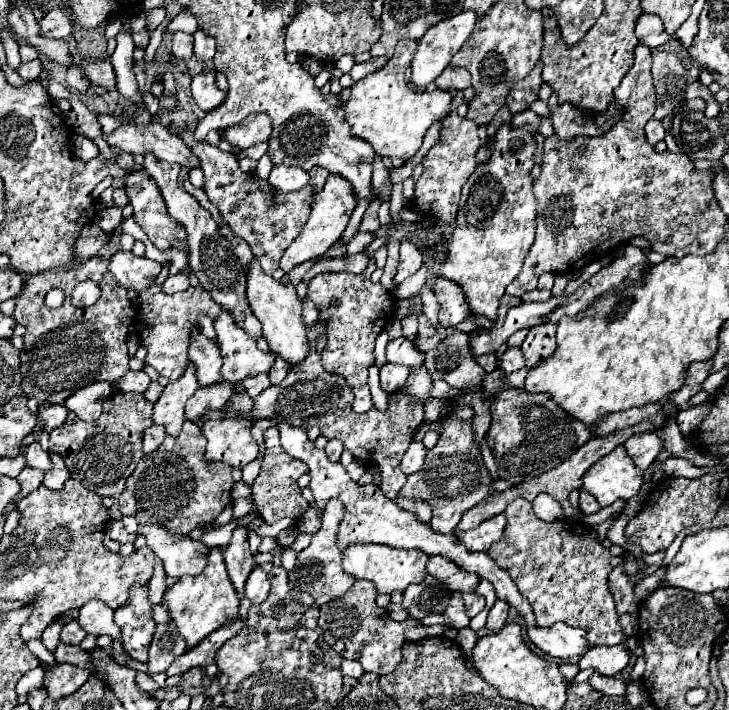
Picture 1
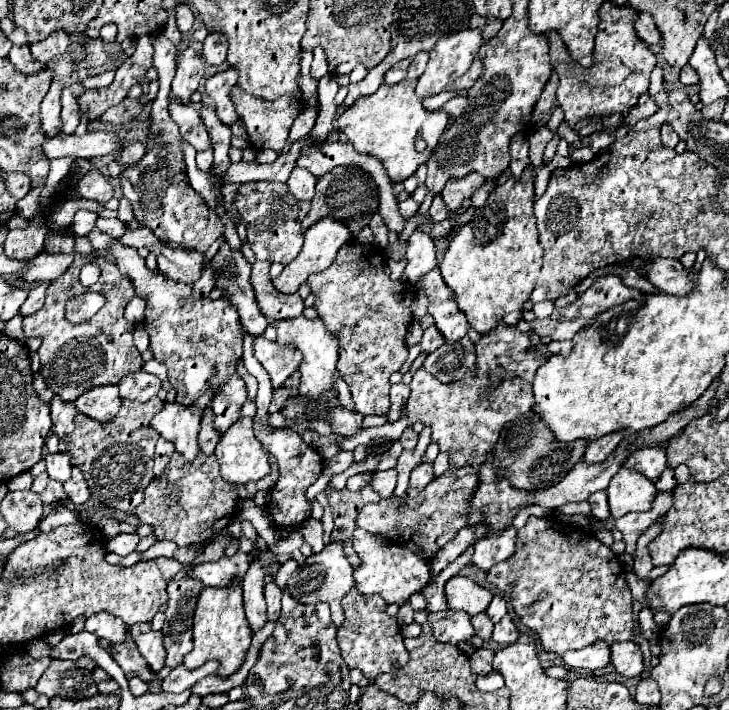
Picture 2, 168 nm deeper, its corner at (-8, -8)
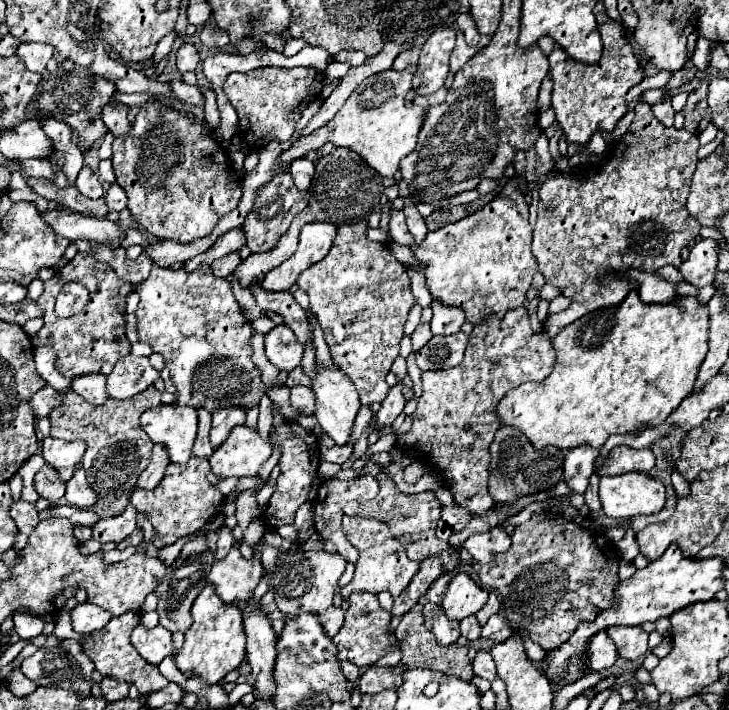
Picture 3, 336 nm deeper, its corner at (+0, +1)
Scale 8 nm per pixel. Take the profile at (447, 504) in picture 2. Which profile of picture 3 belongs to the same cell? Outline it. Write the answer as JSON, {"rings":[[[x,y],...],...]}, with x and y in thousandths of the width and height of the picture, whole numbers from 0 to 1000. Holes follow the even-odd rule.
{"rings":[[[524,675],[521,677],[521,692],[519,697],[510,703],[510,706],[502,706],[502,708],[491,708],[491,706],[480,706],[475,714],[472,714],[472,723],[475,725],[494,725],[494,728],[510,728],[510,731],[519,731],[524,737],[529,737],[535,742],[535,751],[554,768],[557,779],[562,787],[568,790],[576,790],[587,782],[595,782],[601,779],[606,785],[606,796],[609,796],[609,804],[617,804],[628,796],[631,787],[620,785],[623,779],[617,776],[615,765],[606,762],[606,759],[595,759],[595,737],[601,737],[604,731],[604,723],[606,723],[606,711],[604,706],[598,703],[595,692],[582,692],[582,694],[573,694],[573,697],[557,697],[551,694],[538,675]]]}

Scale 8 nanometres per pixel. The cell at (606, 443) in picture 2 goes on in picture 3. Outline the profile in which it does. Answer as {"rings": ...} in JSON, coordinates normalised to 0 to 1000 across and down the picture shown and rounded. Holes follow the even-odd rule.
{"rings":[[[793,627],[776,638],[774,646],[774,675],[787,694],[798,694],[804,689],[807,672],[815,666],[815,646],[820,644],[820,632],[809,627]]]}

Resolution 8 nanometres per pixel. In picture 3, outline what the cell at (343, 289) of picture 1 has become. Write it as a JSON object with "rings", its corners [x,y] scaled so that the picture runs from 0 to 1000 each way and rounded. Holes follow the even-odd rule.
{"rings":[[[499,311],[488,317],[466,317],[453,356],[442,368],[425,373],[412,385],[409,404],[417,407],[425,418],[425,438],[433,444],[444,466],[455,506],[488,542],[488,551],[494,554],[494,568],[508,570],[513,565],[524,568],[529,562],[535,545],[527,537],[527,531],[535,523],[538,508],[546,503],[546,483],[554,472],[560,435],[571,424],[562,410],[562,390],[557,385],[557,376],[540,365],[529,342],[502,337],[499,323],[502,323]]]}

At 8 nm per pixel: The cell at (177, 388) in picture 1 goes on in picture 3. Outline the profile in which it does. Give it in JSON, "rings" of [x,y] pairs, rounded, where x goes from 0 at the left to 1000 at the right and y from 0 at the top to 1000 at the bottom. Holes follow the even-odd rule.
{"rings":[[[217,570],[195,582],[195,604],[211,624],[228,627],[233,649],[255,652],[269,618],[269,576],[250,570]]]}

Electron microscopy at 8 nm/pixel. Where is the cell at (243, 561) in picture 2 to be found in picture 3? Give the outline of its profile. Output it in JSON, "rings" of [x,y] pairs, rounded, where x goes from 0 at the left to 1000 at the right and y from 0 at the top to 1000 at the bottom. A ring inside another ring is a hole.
{"rings":[[[321,768],[307,787],[294,790],[285,807],[285,821],[296,827],[305,846],[332,849],[346,838],[359,810],[359,793],[354,787],[335,787],[329,773]]]}

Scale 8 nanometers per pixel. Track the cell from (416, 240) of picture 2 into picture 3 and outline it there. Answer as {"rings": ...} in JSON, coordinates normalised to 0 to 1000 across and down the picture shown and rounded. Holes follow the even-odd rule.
{"rings":[[[560,286],[560,289],[554,289],[554,303],[557,303],[557,317],[560,317],[560,325],[562,325],[562,331],[568,334],[568,342],[571,345],[576,345],[579,339],[582,339],[582,334],[584,334],[584,328],[587,328],[587,323],[584,323],[584,314],[582,314],[582,308],[579,308],[579,303],[573,300],[573,294],[568,292],[568,286]]]}

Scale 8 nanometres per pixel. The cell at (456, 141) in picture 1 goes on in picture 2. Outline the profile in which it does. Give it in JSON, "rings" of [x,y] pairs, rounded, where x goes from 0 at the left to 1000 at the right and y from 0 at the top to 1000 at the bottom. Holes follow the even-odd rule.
{"rings":[[[647,242],[647,245],[642,245],[634,254],[617,254],[612,259],[612,265],[606,268],[606,279],[609,279],[609,285],[612,285],[612,290],[617,296],[626,296],[634,287],[634,282],[642,279],[642,276],[647,276],[661,259],[664,259],[661,248],[653,245],[653,242]]]}

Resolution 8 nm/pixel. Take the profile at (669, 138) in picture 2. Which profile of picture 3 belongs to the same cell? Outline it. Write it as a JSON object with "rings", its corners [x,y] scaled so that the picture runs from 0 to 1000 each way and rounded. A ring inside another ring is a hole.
{"rings":[[[916,139],[911,145],[905,145],[905,148],[897,148],[894,156],[897,156],[900,168],[905,173],[911,173],[911,179],[922,179],[922,173],[925,173],[925,154],[922,154],[922,148],[919,148]]]}

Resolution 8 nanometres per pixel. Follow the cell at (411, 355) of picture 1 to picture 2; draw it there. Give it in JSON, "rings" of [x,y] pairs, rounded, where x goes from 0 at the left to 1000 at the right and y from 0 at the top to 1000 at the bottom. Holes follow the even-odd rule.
{"rings":[[[683,451],[680,462],[661,470],[653,482],[653,520],[642,523],[634,535],[606,541],[582,518],[568,527],[557,586],[590,600],[593,623],[617,642],[620,659],[650,656],[658,665],[658,654],[667,651],[667,639],[675,637],[691,597],[730,575],[730,532],[757,501],[752,493],[727,496],[730,490],[724,470]]]}

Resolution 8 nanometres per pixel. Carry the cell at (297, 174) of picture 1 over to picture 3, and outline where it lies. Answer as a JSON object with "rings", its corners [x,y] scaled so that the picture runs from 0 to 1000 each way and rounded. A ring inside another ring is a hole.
{"rings":[[[420,221],[403,224],[403,227],[398,230],[398,246],[401,246],[406,263],[409,263],[412,269],[420,269],[422,261],[425,261],[425,255],[428,255],[428,246],[431,246],[431,230],[422,227]]]}

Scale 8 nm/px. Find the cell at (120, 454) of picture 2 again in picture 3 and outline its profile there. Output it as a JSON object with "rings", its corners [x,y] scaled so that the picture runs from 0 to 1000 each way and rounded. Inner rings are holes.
{"rings":[[[203,545],[200,551],[170,565],[148,562],[143,570],[134,573],[118,568],[107,554],[93,548],[88,554],[85,576],[69,585],[69,596],[71,596],[69,613],[85,621],[112,618],[118,624],[112,661],[118,663],[118,675],[123,686],[129,686],[137,703],[159,703],[176,694],[189,680],[189,672],[195,669],[195,663],[206,649],[211,624],[200,613],[200,607],[195,607],[192,585],[214,570],[219,570],[219,551],[214,545]]]}

